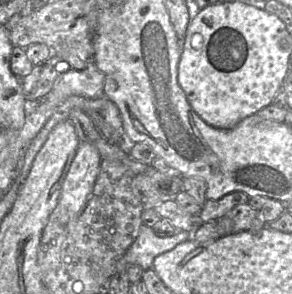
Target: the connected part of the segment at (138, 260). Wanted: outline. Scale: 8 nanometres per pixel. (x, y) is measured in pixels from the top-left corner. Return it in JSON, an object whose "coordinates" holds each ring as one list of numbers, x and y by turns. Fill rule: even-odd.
{"coordinates":[[142,224,133,244,123,255,126,265,137,264,144,271,153,268,154,259,174,249,178,244,191,239,193,232,178,231,168,237,160,237,153,228]]}

